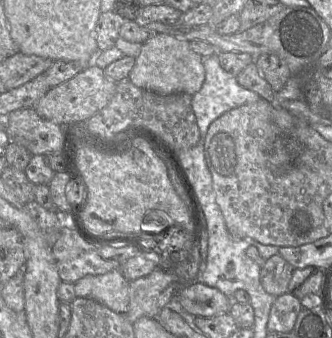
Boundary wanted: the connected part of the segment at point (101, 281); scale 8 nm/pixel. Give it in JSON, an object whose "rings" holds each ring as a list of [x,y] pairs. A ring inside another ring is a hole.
{"rings":[[[121,270],[85,276],[73,285],[76,297],[92,299],[125,315],[129,305],[129,281]]]}

